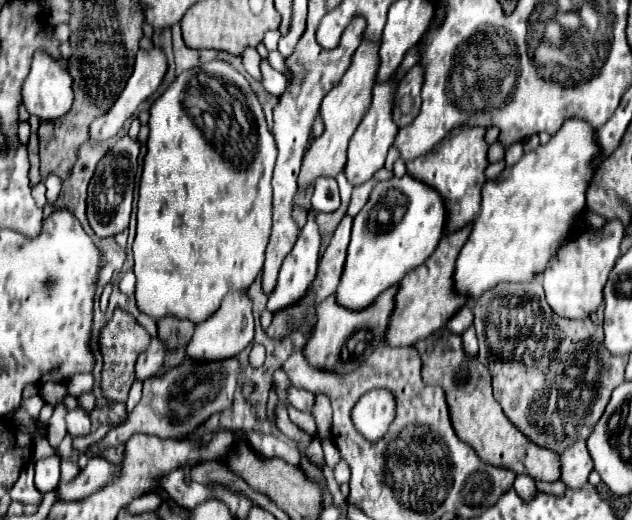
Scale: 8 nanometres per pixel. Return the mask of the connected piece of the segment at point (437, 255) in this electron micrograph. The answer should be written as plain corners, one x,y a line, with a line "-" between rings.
470,224
452,232
452,236
444,236
432,256
408,272
404,280
398,286
398,292
394,296
394,312
390,316
388,330
384,334
384,344
388,346
412,346
418,340
428,338
432,332
440,330
446,326
446,322
466,304
464,296
458,296
452,288
452,272
454,272
454,262
464,246
466,238
470,234

